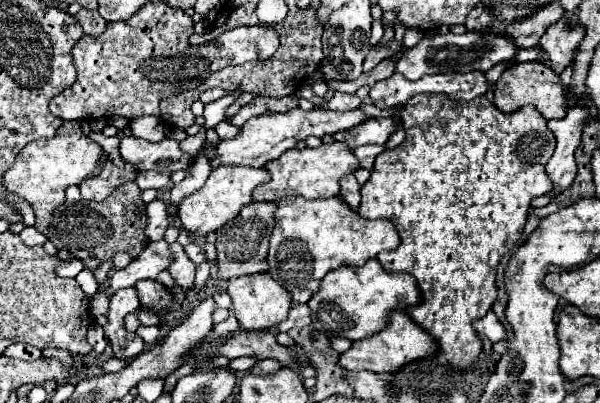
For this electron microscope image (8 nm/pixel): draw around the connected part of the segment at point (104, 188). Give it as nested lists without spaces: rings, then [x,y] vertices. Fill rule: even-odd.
[[[106,158],[100,174],[84,180],[80,184],[80,192],[86,200],[104,200],[110,196],[110,192],[114,188],[118,188],[124,182],[132,182],[136,178],[136,170],[130,168],[130,164],[126,164],[126,168],[118,168],[112,158]]]

